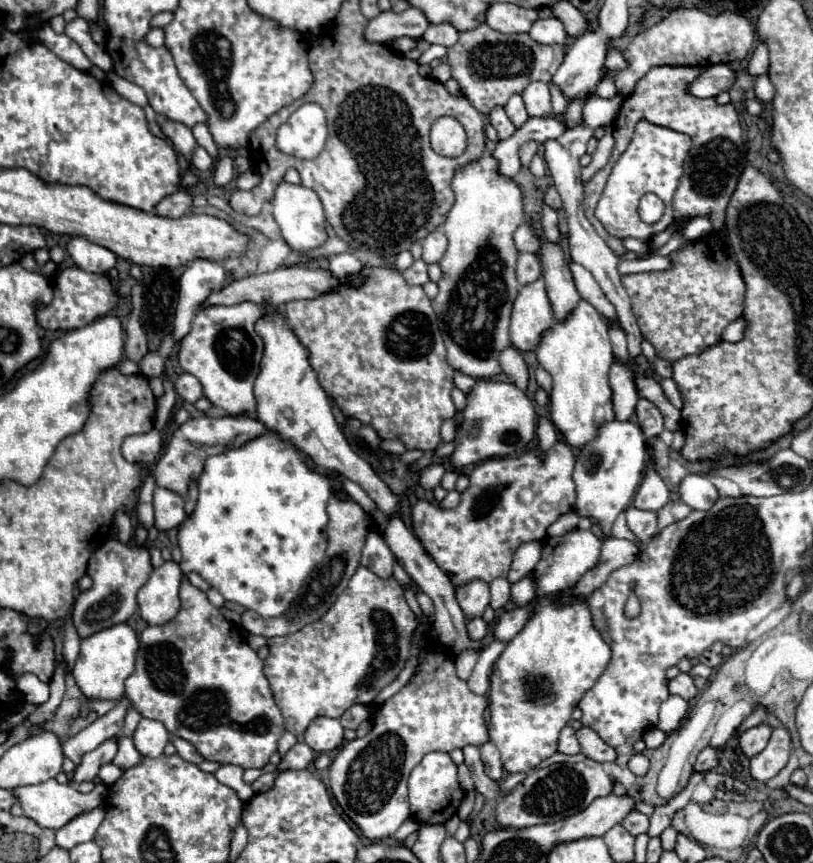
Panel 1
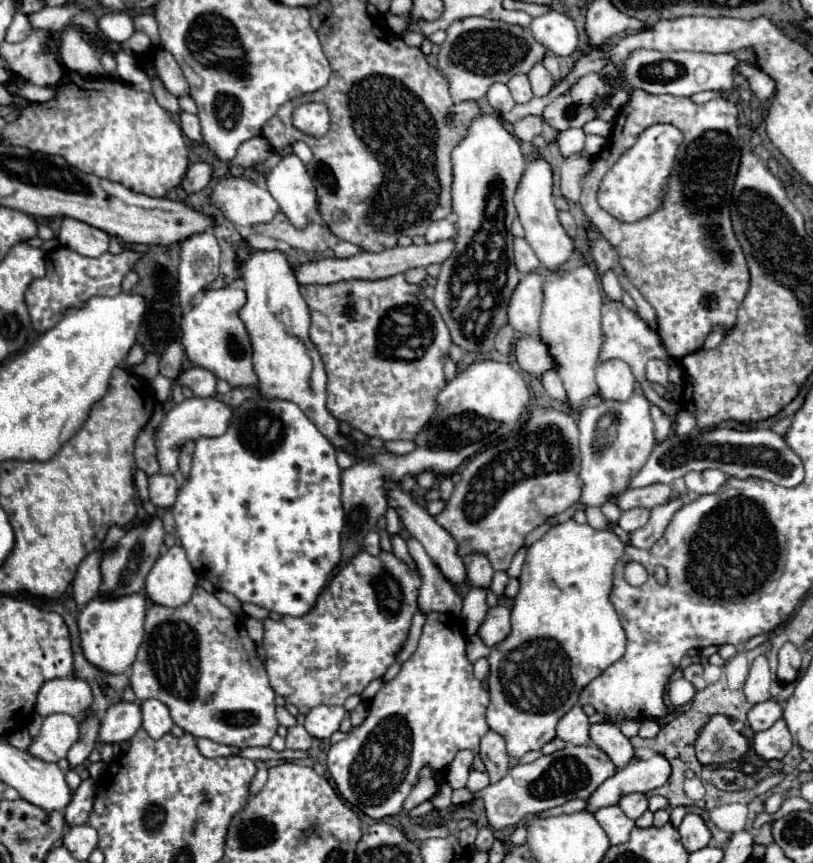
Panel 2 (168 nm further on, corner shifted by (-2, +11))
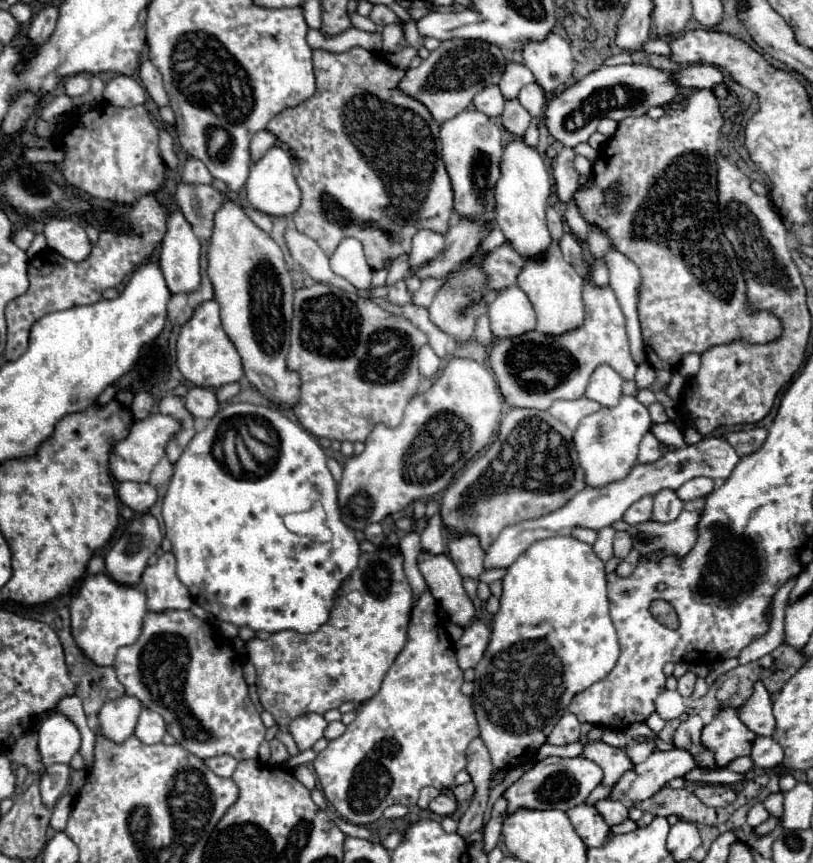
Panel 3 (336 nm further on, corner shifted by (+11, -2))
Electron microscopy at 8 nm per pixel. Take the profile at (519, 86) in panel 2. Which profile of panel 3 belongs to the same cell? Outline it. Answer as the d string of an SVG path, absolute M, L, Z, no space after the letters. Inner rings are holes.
M509 63L505 69L505 75L499 83L499 89L501 89L505 101L513 101L513 99L517 99L521 87L527 83L533 83L533 81L535 81L535 75L525 65Z

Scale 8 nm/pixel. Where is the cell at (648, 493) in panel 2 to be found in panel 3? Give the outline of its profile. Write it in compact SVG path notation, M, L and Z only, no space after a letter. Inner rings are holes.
M645 497L645 499L639 499L637 503L633 503L625 515L623 515L623 521L629 523L629 525L637 525L637 523L645 523L651 519L651 511L653 511L653 497Z

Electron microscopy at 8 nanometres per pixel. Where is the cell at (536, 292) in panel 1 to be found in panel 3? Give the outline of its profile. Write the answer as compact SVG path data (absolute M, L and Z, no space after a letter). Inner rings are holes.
M507 287L489 305L489 321L497 339L511 339L535 329L535 311L521 287Z

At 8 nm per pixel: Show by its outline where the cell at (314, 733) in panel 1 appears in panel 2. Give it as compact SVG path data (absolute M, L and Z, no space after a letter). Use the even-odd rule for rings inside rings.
M322 704L306 714L304 728L308 730L310 736L320 738L320 740L328 740L338 730L344 716L346 716L346 710L342 706Z

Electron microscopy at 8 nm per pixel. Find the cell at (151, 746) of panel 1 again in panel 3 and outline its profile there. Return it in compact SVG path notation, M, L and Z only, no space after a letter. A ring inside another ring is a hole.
M143 709L135 727L135 737L145 745L155 745L155 743L161 743L163 735L165 735L165 721L161 719L161 715L157 715L155 711Z

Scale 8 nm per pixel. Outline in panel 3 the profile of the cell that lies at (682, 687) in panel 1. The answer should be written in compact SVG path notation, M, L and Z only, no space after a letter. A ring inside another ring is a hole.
M687 671L683 677L679 677L679 687L677 687L677 691L679 691L683 697L691 697L691 693L693 693L693 689L695 689L695 679L697 679L697 675L691 673L691 671Z

